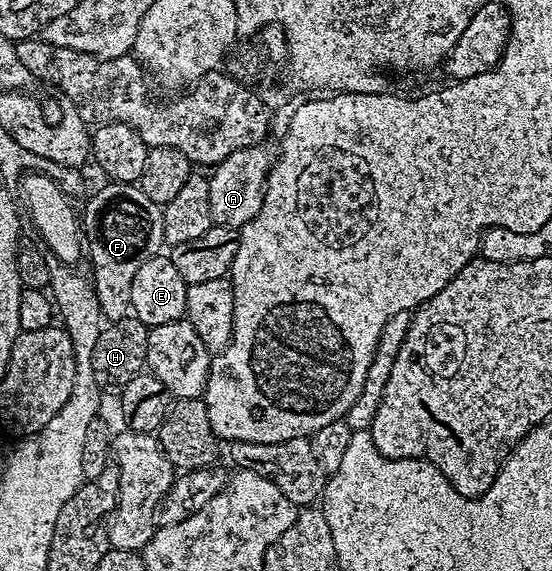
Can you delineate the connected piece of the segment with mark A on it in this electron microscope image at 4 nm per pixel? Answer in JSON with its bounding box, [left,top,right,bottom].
[209,143,273,229]

